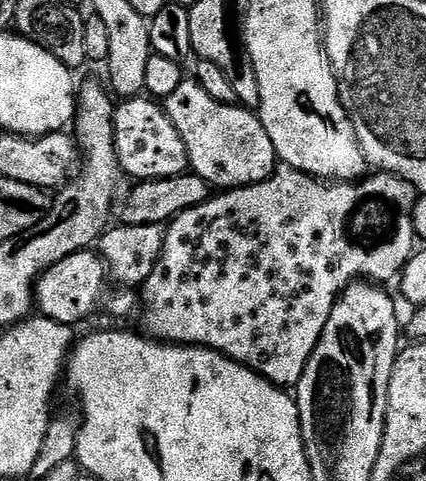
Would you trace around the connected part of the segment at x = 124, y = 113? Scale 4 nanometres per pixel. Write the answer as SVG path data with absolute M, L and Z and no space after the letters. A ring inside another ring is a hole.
M141 94L131 98L124 98L116 104L114 114L114 146L118 154L121 173L125 177L133 176L133 181L142 180L165 180L171 176L182 176L189 171L188 151L186 142L182 142L182 134L170 122L170 118L164 113L163 107L155 99Z

